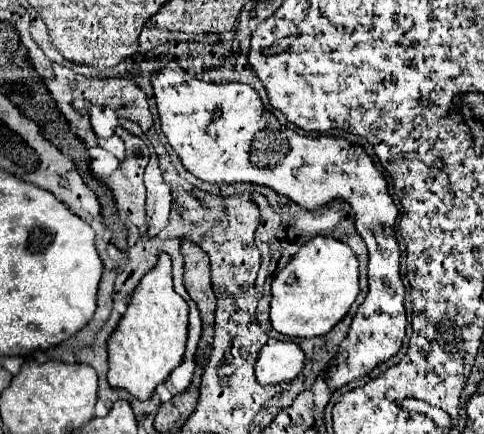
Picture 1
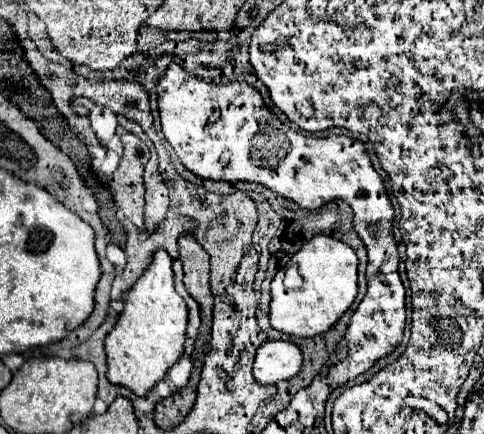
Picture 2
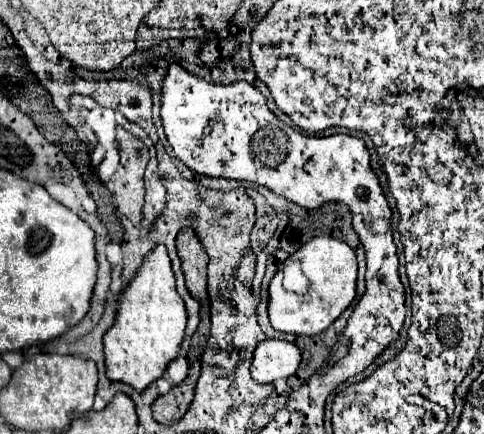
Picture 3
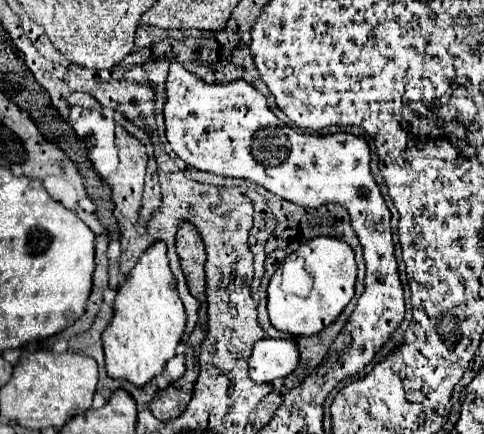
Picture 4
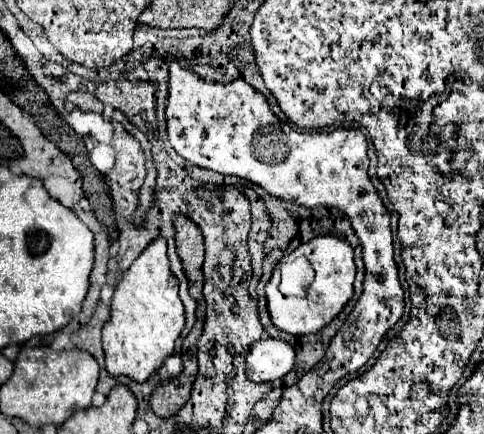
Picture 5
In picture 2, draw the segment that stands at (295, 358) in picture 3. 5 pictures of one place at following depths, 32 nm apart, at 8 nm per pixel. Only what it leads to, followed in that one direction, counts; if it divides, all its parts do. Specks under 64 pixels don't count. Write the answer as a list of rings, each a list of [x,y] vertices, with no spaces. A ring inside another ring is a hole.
[[[266,340],[254,358],[252,374],[260,384],[276,384],[278,380],[290,380],[302,366],[302,352],[288,340]]]

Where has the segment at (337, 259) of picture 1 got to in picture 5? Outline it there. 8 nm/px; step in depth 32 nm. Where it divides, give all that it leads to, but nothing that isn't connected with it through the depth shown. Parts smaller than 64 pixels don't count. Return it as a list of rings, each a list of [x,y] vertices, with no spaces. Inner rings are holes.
[[[318,236],[300,244],[294,252],[286,254],[274,268],[266,284],[268,314],[278,330],[292,336],[312,334],[326,326],[354,294],[354,252],[346,240],[336,236]]]

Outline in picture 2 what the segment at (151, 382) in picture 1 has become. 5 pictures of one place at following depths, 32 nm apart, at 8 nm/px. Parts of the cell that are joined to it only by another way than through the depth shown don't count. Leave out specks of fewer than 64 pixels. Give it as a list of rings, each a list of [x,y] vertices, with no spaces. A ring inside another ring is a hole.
[[[166,250],[152,254],[152,264],[132,284],[124,298],[124,310],[118,316],[116,326],[106,336],[106,378],[112,384],[122,384],[134,394],[144,396],[158,380],[164,378],[166,370],[180,358],[182,344],[186,338],[188,308],[180,294],[174,290],[172,260]]]

